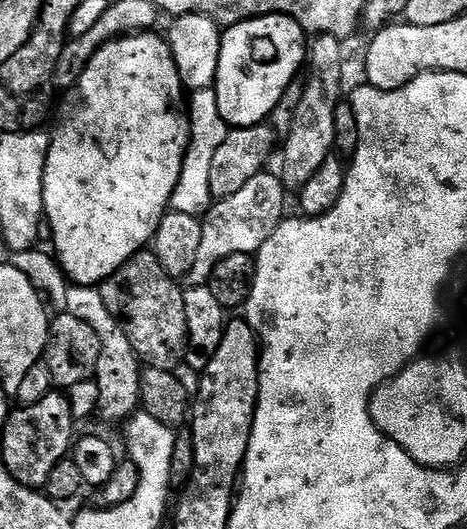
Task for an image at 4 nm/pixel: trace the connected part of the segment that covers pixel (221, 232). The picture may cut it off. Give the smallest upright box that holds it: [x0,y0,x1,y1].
[184,171,286,286]

